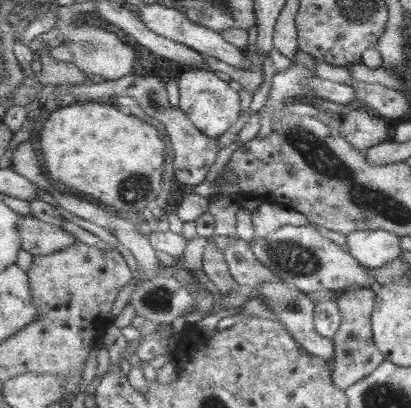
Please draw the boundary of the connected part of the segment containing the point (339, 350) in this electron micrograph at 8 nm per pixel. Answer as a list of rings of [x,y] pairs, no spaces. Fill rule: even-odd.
[[[354,287],[338,295],[336,300],[342,315],[339,328],[332,338],[334,369],[330,377],[332,383],[343,391],[364,376],[369,376],[384,361],[382,352],[375,346],[371,328],[375,296],[371,288]]]

